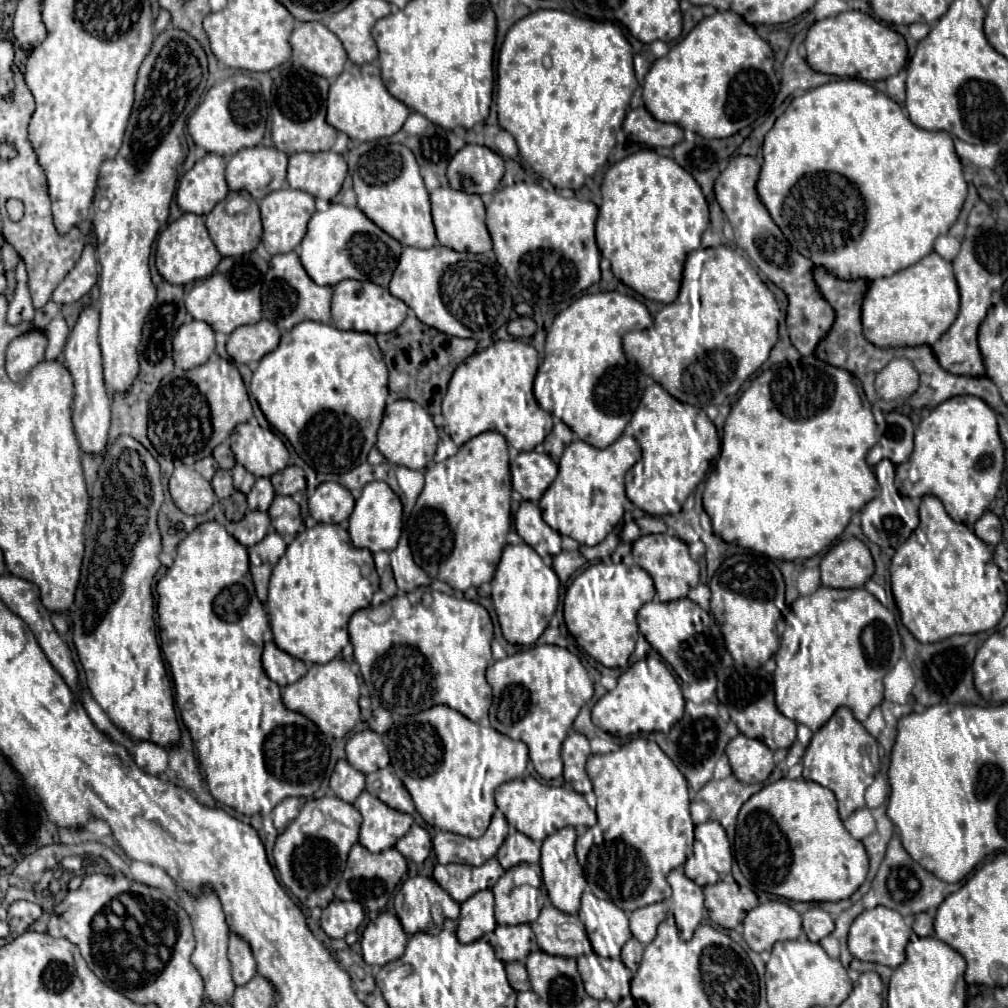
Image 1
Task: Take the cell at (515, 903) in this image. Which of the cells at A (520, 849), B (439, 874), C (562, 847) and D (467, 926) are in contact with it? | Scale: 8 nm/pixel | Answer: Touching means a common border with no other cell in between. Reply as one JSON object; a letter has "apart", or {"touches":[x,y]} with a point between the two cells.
{"A":{"touches":[522,862]},"B":{"touches":[498,879]},"C":{"touches":[543,883]},"D":{"touches":[493,907]}}

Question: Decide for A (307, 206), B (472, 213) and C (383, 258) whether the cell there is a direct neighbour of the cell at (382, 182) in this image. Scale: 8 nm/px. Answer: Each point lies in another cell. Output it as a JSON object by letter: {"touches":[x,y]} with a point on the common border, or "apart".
{"A":"apart","B":{"touches":[432,219]},"C":{"touches":[380,227]}}

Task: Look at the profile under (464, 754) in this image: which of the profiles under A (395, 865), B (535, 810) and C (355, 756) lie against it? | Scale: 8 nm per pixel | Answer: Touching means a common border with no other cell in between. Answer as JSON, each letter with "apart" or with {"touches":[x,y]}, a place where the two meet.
{"A":"apart","B":{"touches":[501,785]},"C":{"touches":[387,749]}}

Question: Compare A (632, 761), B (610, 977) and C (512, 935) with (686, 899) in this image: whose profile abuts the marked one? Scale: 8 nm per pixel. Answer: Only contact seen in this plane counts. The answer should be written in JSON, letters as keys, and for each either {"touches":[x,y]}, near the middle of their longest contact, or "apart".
{"A":{"touches":[668,882]},"B":"apart","C":"apart"}

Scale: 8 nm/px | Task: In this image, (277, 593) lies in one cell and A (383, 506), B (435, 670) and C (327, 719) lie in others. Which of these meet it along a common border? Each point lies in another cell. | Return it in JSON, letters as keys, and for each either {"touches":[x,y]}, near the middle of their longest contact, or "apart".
{"A":{"touches":[354,544]},"B":{"touches":[348,624]},"C":{"touches":[323,663]}}

